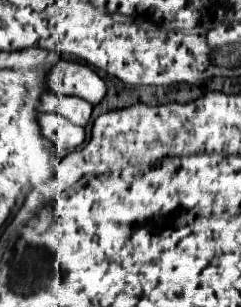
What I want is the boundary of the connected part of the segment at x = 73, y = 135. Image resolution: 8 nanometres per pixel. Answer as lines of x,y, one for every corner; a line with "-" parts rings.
40,113
38,123
42,133
60,149
60,151
72,151
78,145
82,145
86,133
82,127
72,125
68,119
54,115
54,113

